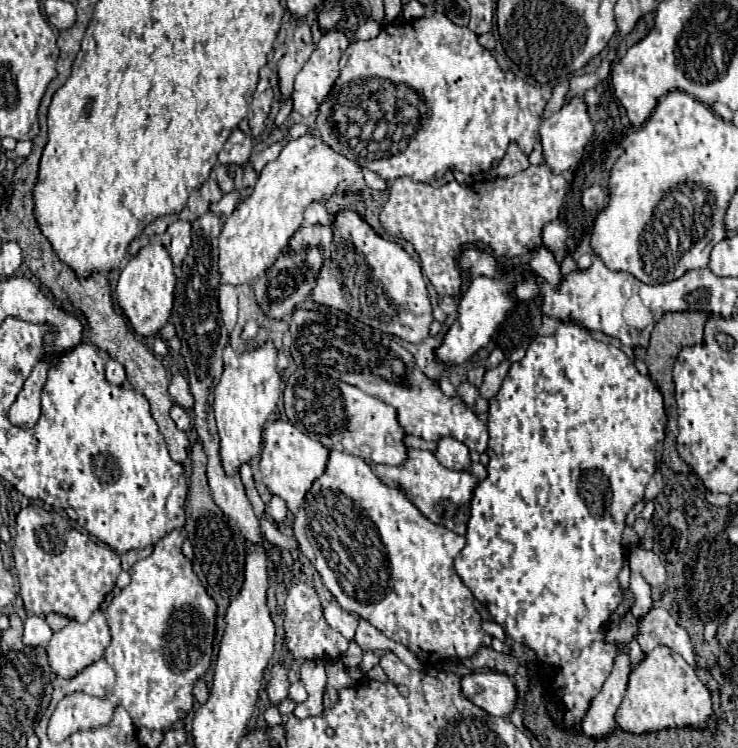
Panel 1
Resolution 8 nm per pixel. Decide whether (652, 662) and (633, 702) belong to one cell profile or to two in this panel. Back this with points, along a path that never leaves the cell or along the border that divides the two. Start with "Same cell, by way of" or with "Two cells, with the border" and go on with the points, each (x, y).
Same cell, by way of (646, 692)

